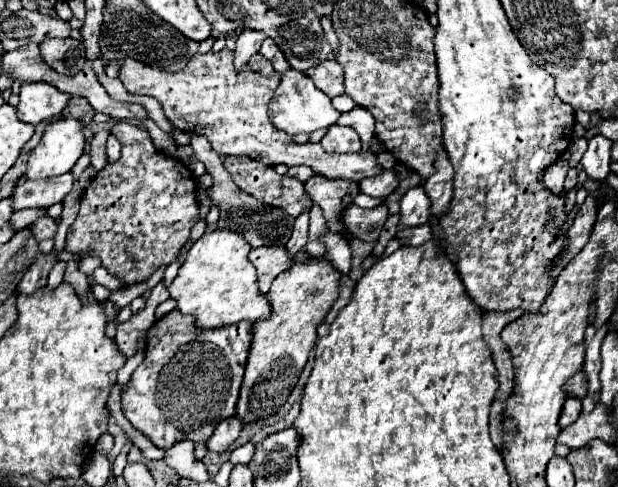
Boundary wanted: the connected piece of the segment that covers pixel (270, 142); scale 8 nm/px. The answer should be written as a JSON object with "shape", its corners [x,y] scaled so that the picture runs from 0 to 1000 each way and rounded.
{"shape":[[[362,99],[359,107],[317,111],[298,144],[282,152],[243,140],[214,119],[178,123],[175,131],[194,136],[191,160],[197,164],[207,189],[249,197],[259,209],[262,230],[278,251],[278,259],[307,275],[330,275],[343,304],[359,320],[372,316],[405,320],[434,341],[495,337],[511,357],[521,357],[528,366],[560,366],[576,374],[583,374],[592,361],[608,361],[618,353],[602,312],[531,316],[521,308],[518,296],[472,292],[469,279],[443,263],[443,255],[434,246],[434,209],[453,168],[453,152],[443,152],[440,160],[424,160],[401,136],[382,148],[375,123],[379,107]]]}

